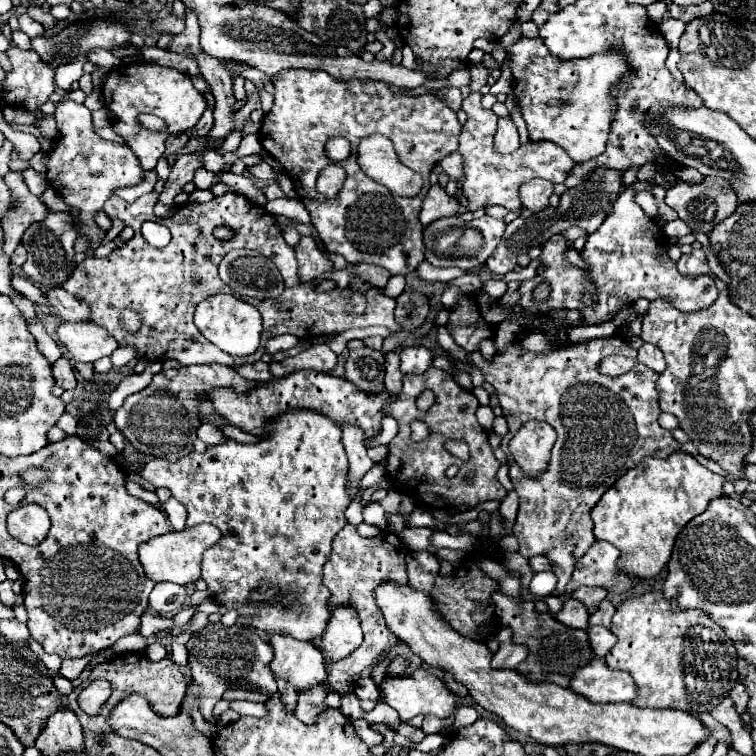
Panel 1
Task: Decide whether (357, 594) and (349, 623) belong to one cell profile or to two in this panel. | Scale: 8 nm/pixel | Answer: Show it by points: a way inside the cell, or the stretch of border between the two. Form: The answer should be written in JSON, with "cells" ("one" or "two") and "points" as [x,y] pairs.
{"cells":"two","points":[[327,667],[347,658],[363,643],[360,617],[352,603],[340,604],[331,613]]}

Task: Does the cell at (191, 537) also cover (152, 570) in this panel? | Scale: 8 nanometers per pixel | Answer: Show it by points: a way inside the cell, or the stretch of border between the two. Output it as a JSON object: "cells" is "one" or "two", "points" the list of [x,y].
{"cells":"one","points":[[172,554]]}

